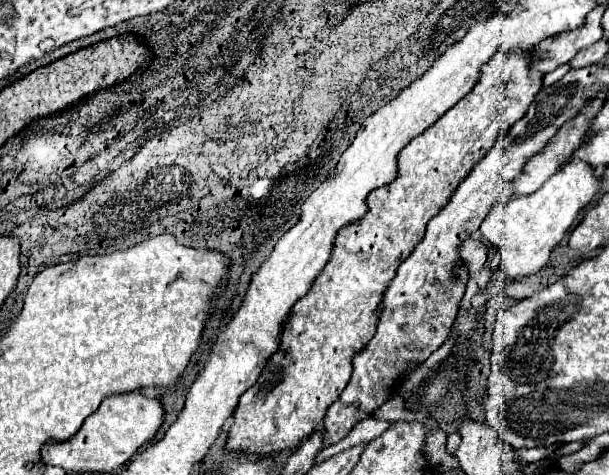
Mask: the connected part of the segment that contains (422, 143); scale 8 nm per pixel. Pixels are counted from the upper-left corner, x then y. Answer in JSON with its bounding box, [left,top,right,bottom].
[227,54,543,456]

